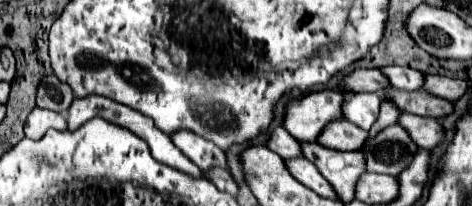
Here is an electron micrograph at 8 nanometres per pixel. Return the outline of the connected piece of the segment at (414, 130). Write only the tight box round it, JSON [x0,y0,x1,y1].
[398,114,442,148]

